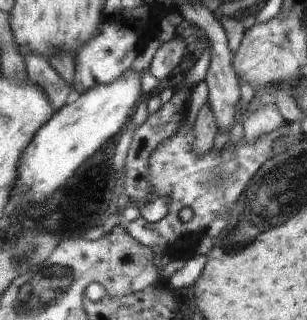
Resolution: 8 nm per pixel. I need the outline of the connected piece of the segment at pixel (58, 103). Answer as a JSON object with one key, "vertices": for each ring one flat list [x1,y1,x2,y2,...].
{"vertices":[[23,52,26,73,31,83,35,83,43,89,48,96,51,108,60,111,71,94,73,87,67,84,48,63,48,59,34,52]]}

